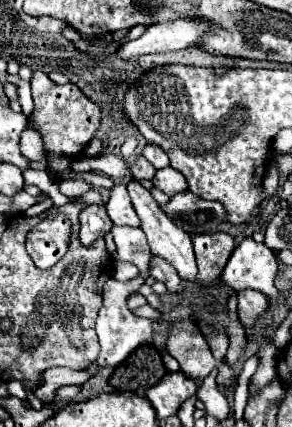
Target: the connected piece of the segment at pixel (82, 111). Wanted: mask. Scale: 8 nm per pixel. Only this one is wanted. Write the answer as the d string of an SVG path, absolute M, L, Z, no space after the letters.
M34 71L30 85L32 85L32 97L34 97L34 111L28 119L34 123L36 131L42 135L44 151L52 155L64 155L70 159L80 157L100 127L100 107L92 103L74 83L56 85L42 71Z

